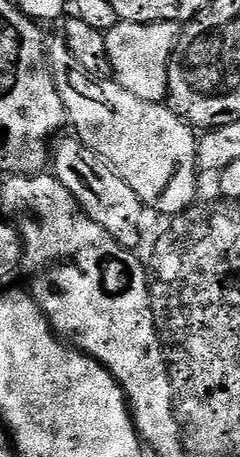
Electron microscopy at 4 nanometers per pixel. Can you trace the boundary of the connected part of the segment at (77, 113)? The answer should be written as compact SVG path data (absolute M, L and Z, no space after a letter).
M63 39L49 40L46 56L48 68L52 71L52 82L64 104L64 115L70 129L72 125L71 132L76 140L94 150L118 174L122 183L126 183L126 187L130 187L130 191L138 195L145 210L152 212L153 209L154 212L165 213L172 219L189 209L197 200L197 130L187 125L178 115L174 115L174 111L168 108L167 104L143 101L138 99L138 95L130 95L130 91L117 85L115 80L97 81L95 77L91 77L82 67L82 63L78 63L78 59L70 55L68 44Z

